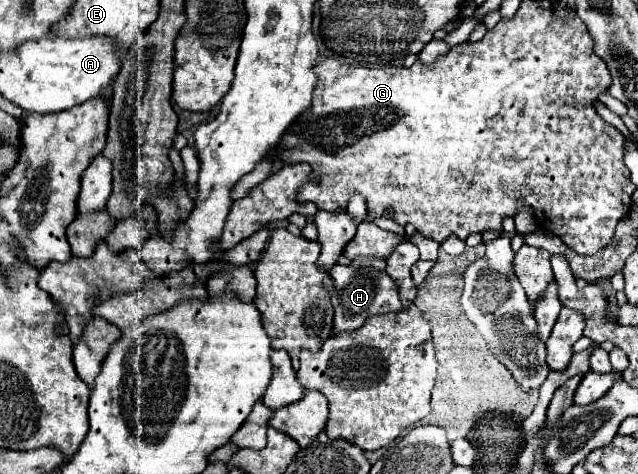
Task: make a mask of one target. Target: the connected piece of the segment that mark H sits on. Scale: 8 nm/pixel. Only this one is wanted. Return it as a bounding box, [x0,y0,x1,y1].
[329,266,401,334]

